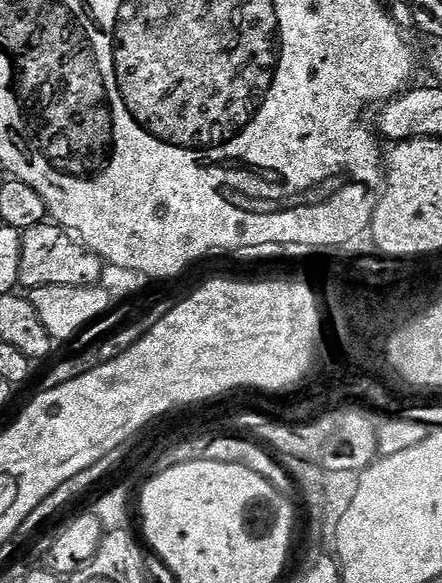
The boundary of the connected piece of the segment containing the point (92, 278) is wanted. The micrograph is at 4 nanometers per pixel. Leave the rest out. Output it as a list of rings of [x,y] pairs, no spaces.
[[[51,221],[33,225],[23,232],[21,241],[21,277],[19,287],[30,289],[43,285],[69,285],[70,287],[93,287],[100,282],[105,264],[88,247],[83,246],[74,235]]]

